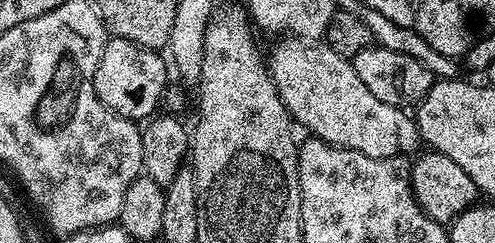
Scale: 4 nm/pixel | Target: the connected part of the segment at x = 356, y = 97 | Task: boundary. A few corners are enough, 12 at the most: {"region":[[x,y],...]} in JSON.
{"region":[[327,43],[266,57],[288,116],[367,157],[421,148],[416,118],[382,103]]}

